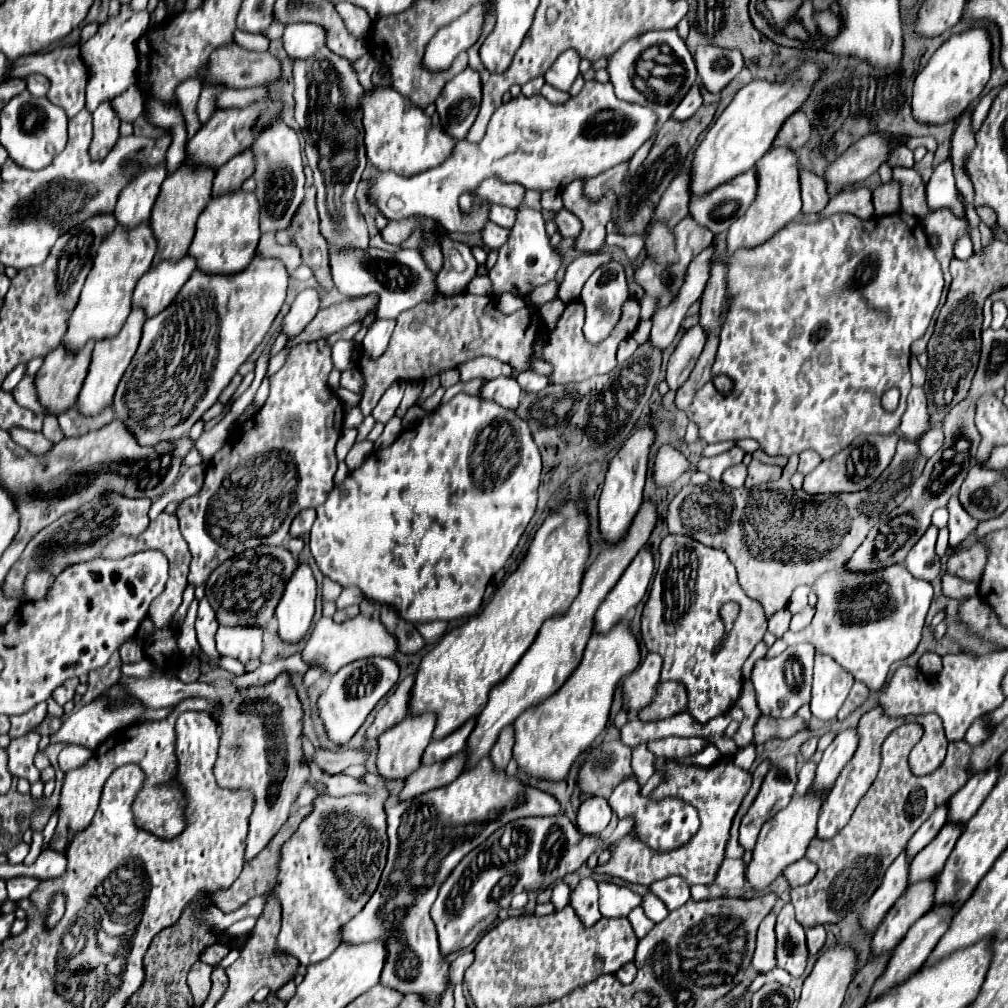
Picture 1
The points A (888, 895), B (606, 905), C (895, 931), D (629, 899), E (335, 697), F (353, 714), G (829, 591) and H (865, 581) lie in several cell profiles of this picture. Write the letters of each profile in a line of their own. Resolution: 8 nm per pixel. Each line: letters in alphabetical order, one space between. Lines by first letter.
A
B D
C
E F
G H

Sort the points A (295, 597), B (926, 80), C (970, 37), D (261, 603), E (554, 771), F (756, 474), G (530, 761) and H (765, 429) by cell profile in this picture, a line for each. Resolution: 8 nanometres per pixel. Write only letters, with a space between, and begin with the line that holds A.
A
B C
D
E G
F
H

